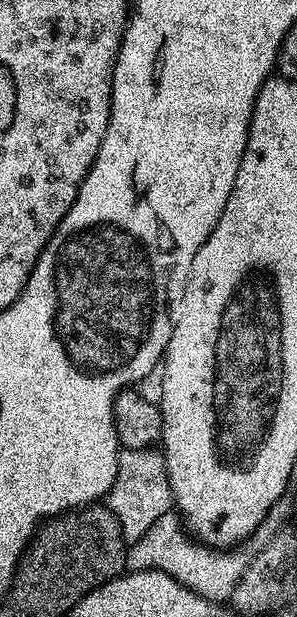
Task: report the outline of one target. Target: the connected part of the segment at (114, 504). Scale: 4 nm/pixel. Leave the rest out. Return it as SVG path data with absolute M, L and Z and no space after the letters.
M156 448L121 449L117 455L117 478L107 494L107 507L119 519L119 527L126 543L143 539L143 534L159 520L159 515L167 515L174 508L173 492L167 479L165 454Z

